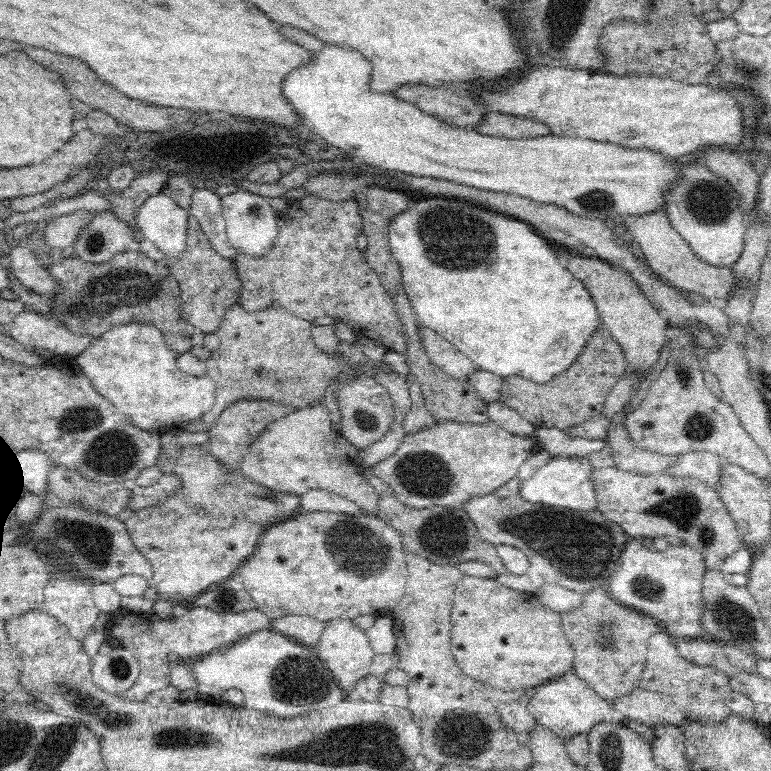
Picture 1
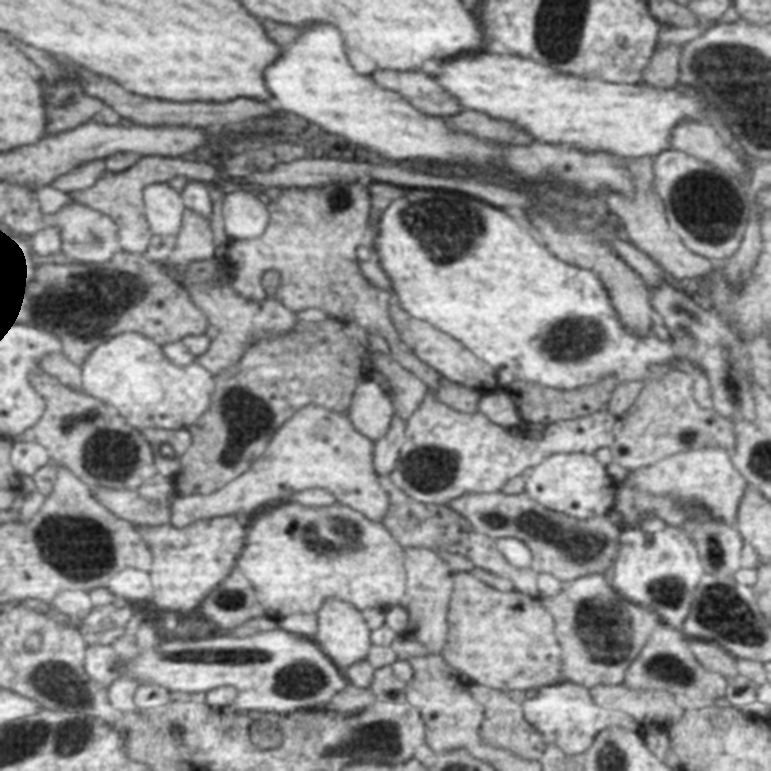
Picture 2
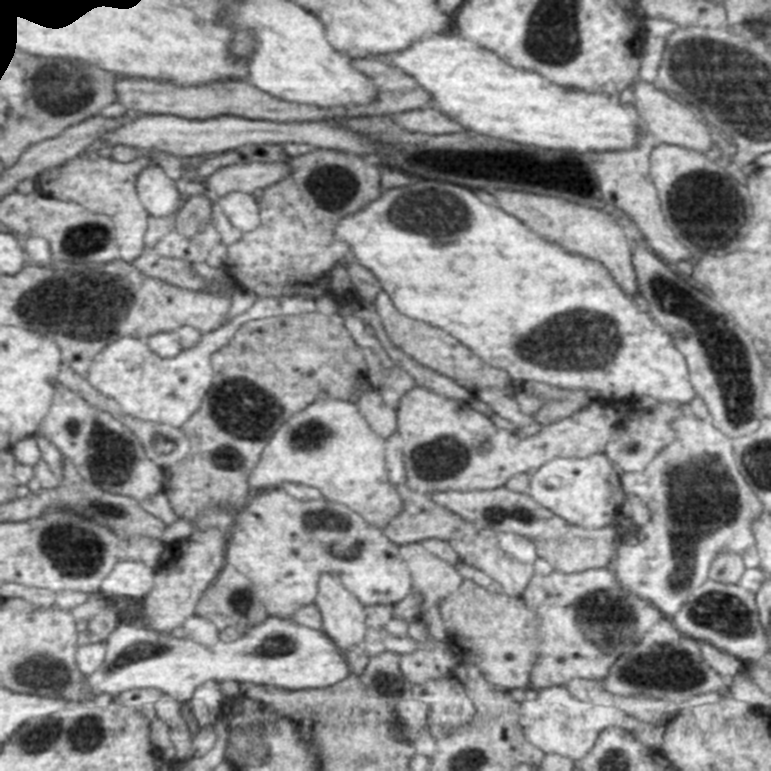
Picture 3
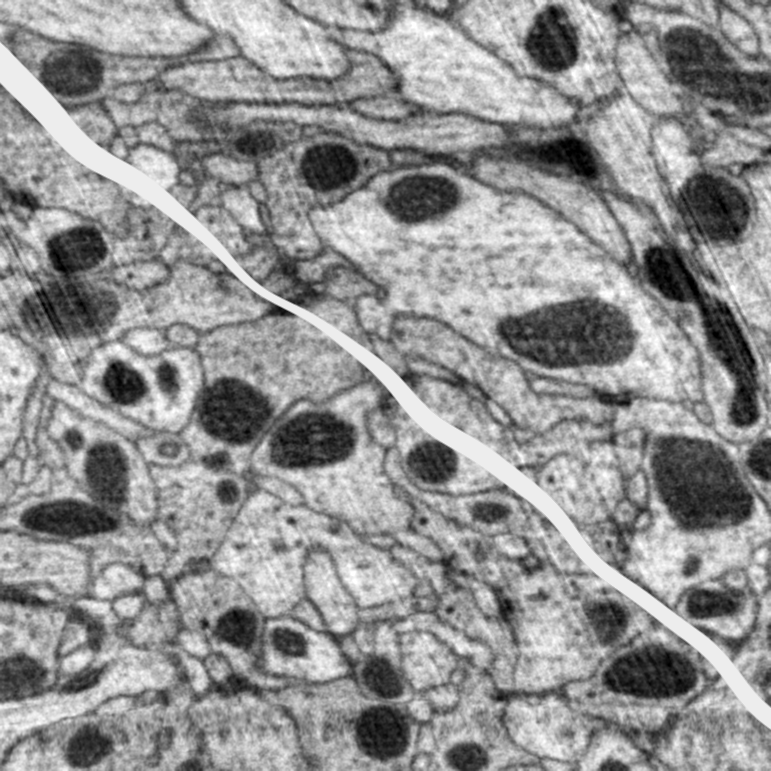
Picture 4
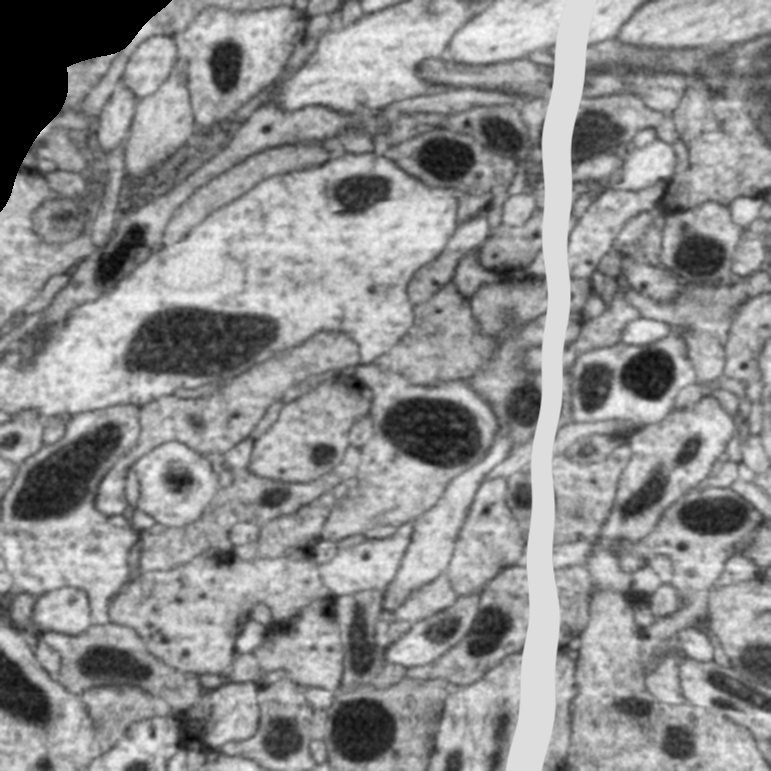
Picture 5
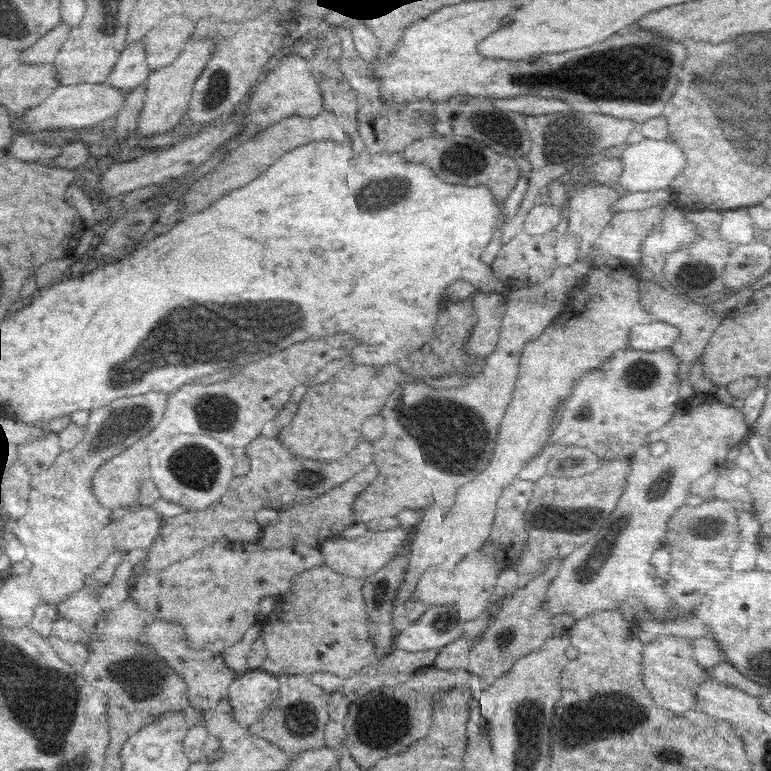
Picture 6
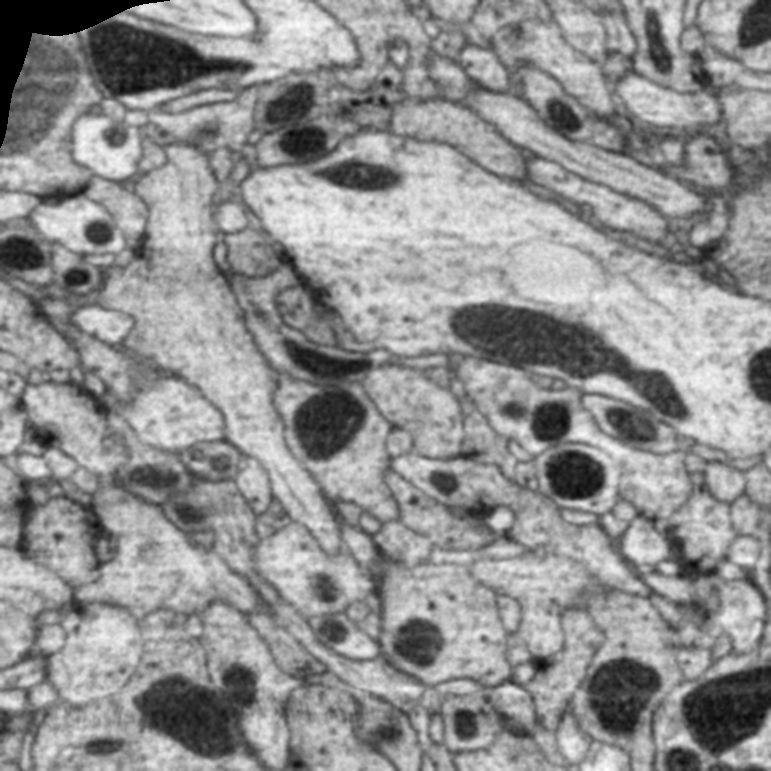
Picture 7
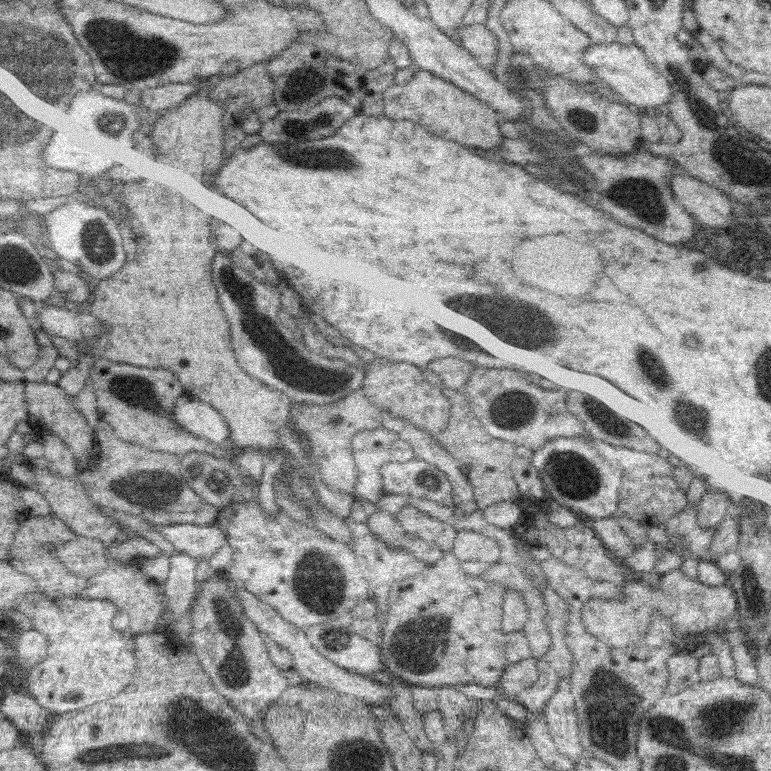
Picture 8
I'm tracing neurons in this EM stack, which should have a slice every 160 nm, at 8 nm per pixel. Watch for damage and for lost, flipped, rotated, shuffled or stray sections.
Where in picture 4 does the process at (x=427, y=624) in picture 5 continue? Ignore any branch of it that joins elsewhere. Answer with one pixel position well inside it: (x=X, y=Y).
(x=291, y=649)

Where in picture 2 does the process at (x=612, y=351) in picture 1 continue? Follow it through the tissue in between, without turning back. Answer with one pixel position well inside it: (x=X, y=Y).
(x=541, y=405)

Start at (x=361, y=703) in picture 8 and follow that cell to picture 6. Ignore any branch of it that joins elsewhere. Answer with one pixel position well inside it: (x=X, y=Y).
(x=431, y=762)

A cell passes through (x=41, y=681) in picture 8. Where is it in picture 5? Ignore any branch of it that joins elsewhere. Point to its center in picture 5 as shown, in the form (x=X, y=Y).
(x=663, y=682)

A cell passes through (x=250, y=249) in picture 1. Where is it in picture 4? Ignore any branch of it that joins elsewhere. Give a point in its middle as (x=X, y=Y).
(x=238, y=202)

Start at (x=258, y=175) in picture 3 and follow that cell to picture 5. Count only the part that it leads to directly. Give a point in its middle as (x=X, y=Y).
(x=587, y=169)

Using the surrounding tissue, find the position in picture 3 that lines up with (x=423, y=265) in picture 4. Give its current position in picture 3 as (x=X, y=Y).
(x=418, y=270)

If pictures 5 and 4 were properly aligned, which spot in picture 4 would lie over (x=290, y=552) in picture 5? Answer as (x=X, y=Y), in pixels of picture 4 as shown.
(x=456, y=558)

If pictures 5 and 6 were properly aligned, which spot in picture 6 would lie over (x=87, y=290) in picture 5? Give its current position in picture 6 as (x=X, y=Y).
(x=97, y=279)

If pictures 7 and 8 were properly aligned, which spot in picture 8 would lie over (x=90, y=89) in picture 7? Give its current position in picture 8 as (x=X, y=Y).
(x=94, y=82)

